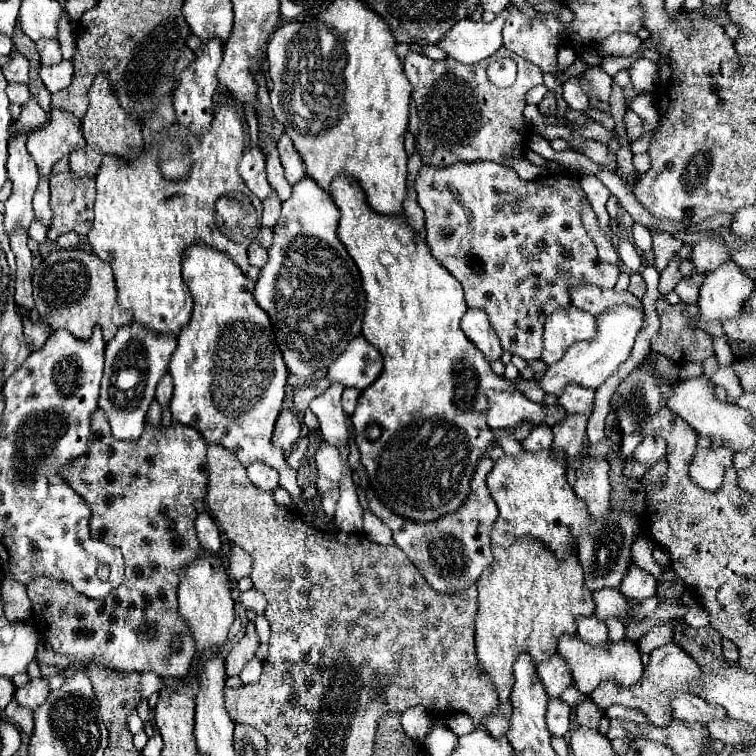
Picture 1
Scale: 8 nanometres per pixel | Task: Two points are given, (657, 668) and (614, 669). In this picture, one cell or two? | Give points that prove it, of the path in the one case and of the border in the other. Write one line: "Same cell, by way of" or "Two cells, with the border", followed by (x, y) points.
Two cells, with the border (589, 696), (600, 683), (604, 683), (607, 680), (614, 680), (622, 685), (622, 687), (636, 684), (643, 675), (644, 667)

